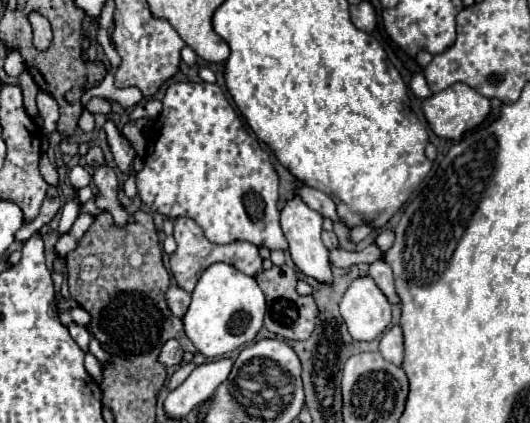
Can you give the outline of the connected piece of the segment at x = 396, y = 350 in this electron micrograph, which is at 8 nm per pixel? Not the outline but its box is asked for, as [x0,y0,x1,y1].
[379,327,403,365]

